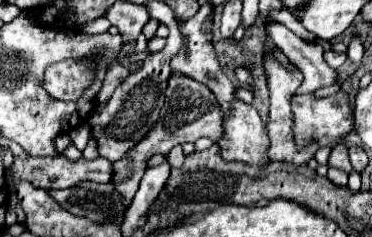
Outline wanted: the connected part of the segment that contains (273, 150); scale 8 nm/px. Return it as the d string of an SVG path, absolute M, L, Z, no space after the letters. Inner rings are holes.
M266 34L266 50L264 50L264 70L266 70L266 82L268 82L268 92L270 92L270 112L268 112L268 122L266 122L266 134L270 138L270 146L266 150L268 160L278 160L278 162L290 162L290 164L308 164L316 150L318 144L310 144L304 150L296 148L294 142L294 134L292 134L292 112L290 112L290 100L296 92L296 88L302 84L304 76L300 70L288 70L284 68L276 58L274 58L274 50L278 46L274 44L274 40Z

